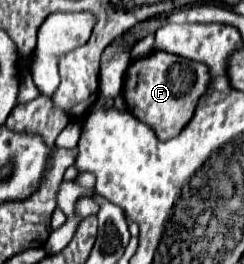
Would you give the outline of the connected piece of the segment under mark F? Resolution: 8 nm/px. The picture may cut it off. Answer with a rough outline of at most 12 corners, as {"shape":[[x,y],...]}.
{"shape":[[156,50],[130,62],[128,112],[178,136],[206,92],[204,64]]}

